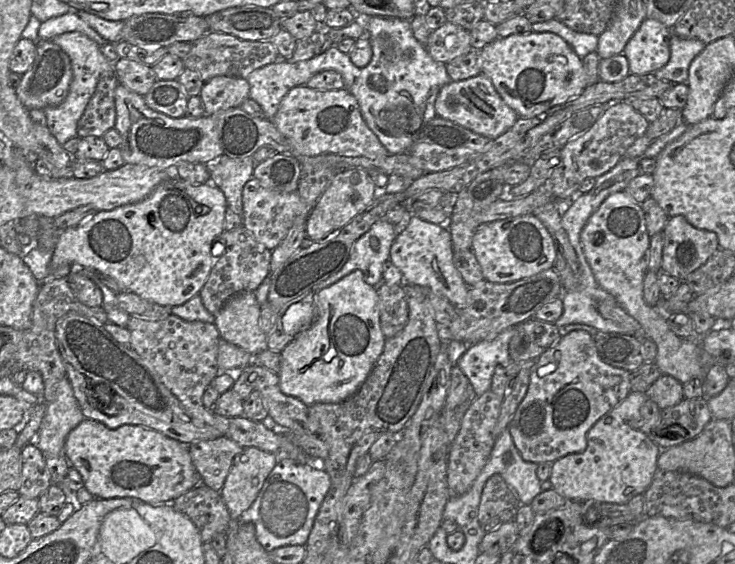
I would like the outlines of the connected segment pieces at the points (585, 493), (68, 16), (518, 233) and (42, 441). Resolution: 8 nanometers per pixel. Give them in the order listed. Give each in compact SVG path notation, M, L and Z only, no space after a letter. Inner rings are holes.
M631 392L589 429L585 451L568 454L553 462L549 480L557 493L570 501L596 500L614 504L628 504L634 496L645 493L658 469L657 461L662 452L662 449L642 431L640 409L646 399L645 393Z
M74 10L42 22L39 27L38 36L40 40L51 40L68 32L80 32L100 46L108 44L108 41L88 26Z
M534 215L497 220L479 225L472 238L473 251L484 280L512 283L554 266L556 247L544 224Z
M68 377L57 383L56 398L47 403L38 435L33 435L30 443L36 445L45 457L64 455L65 441L70 433L85 419Z

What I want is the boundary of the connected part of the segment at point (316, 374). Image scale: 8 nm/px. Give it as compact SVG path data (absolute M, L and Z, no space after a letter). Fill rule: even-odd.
M361 270L316 292L316 318L281 351L278 373L282 393L310 406L338 403L352 396L364 383L386 342L381 329L377 287L368 285Z

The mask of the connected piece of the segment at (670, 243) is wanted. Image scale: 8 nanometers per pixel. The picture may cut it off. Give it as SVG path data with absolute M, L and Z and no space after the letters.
M682 215L669 218L662 233L661 272L678 281L684 281L719 248L714 232L695 228Z

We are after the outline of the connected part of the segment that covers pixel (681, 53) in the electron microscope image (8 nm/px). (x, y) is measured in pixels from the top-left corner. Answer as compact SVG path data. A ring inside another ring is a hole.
M672 33L670 58L666 65L654 72L660 80L673 84L687 83L689 66L706 44L697 39L683 39Z

